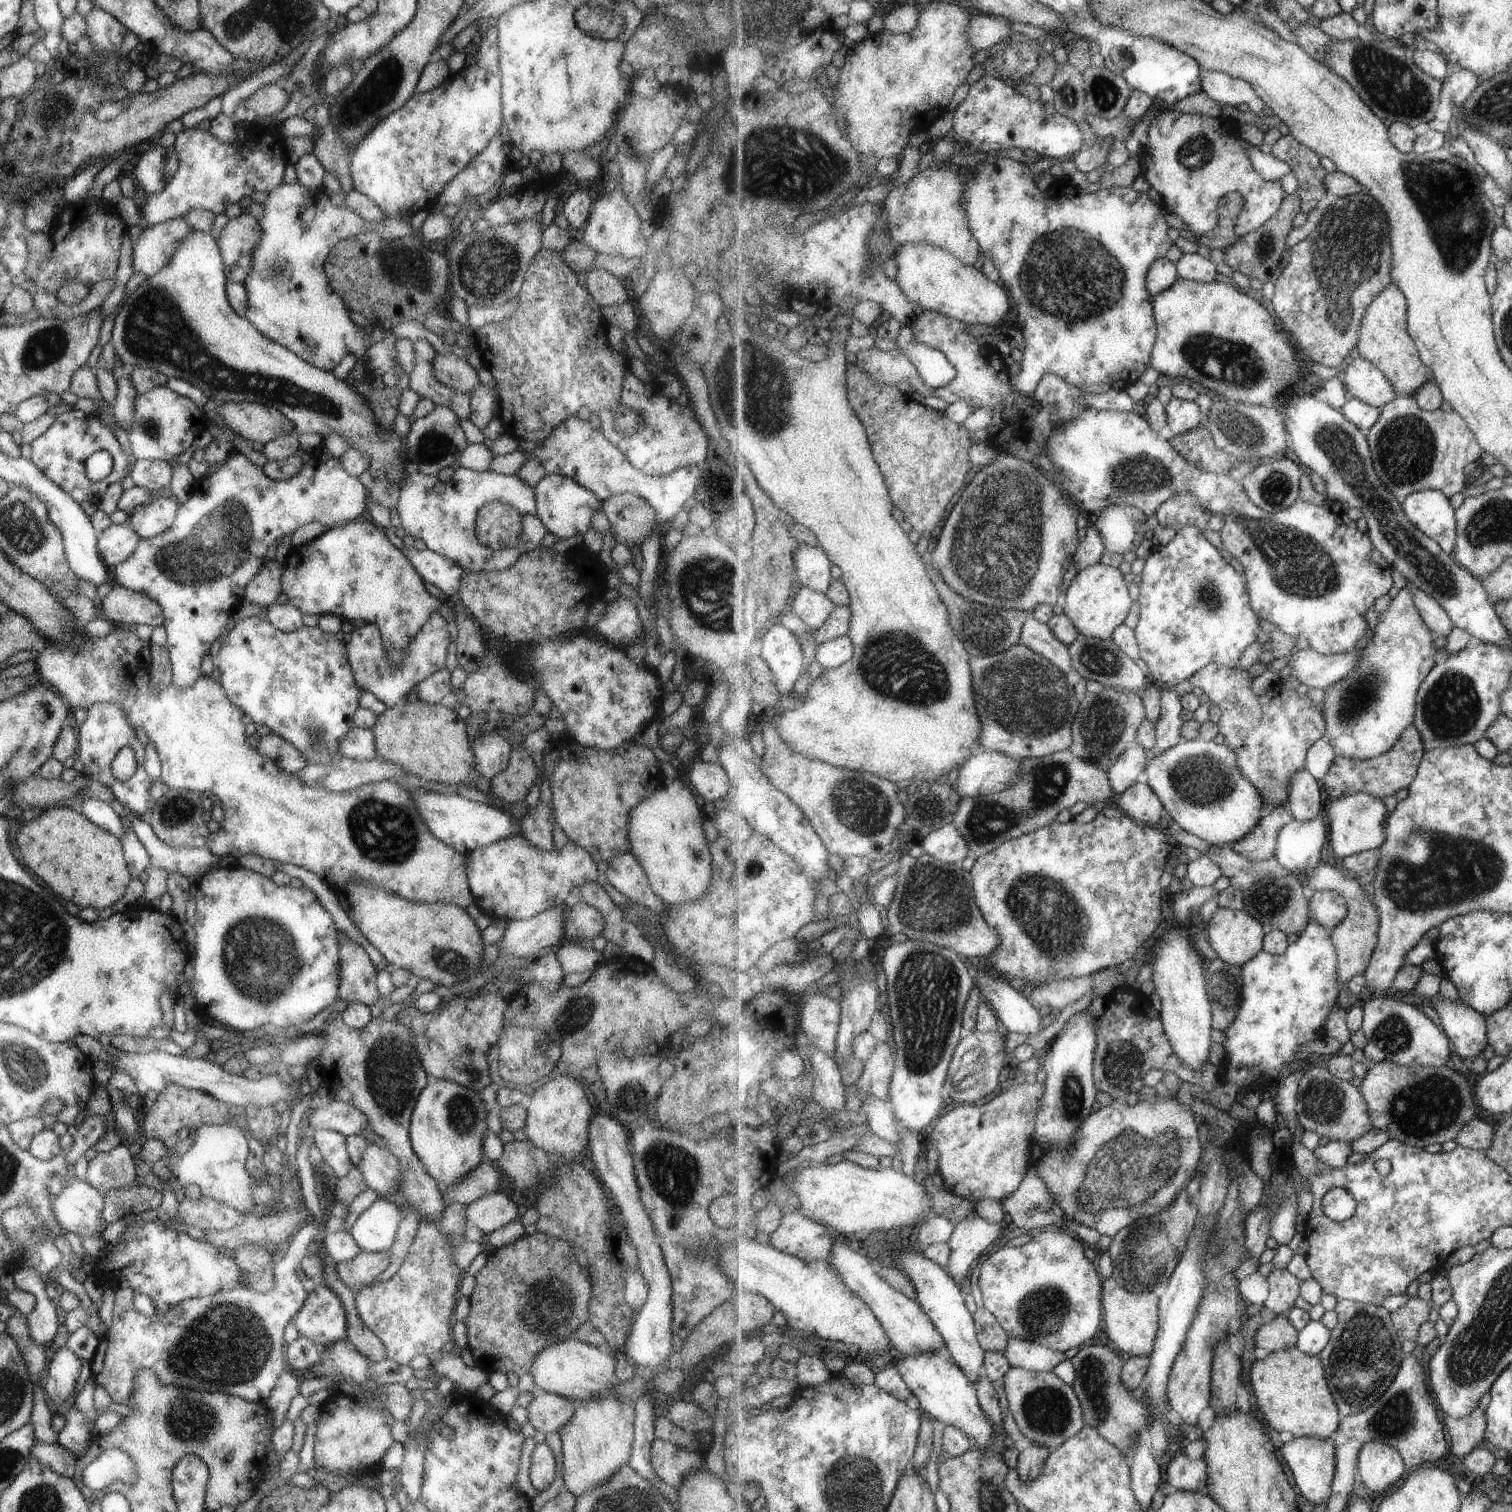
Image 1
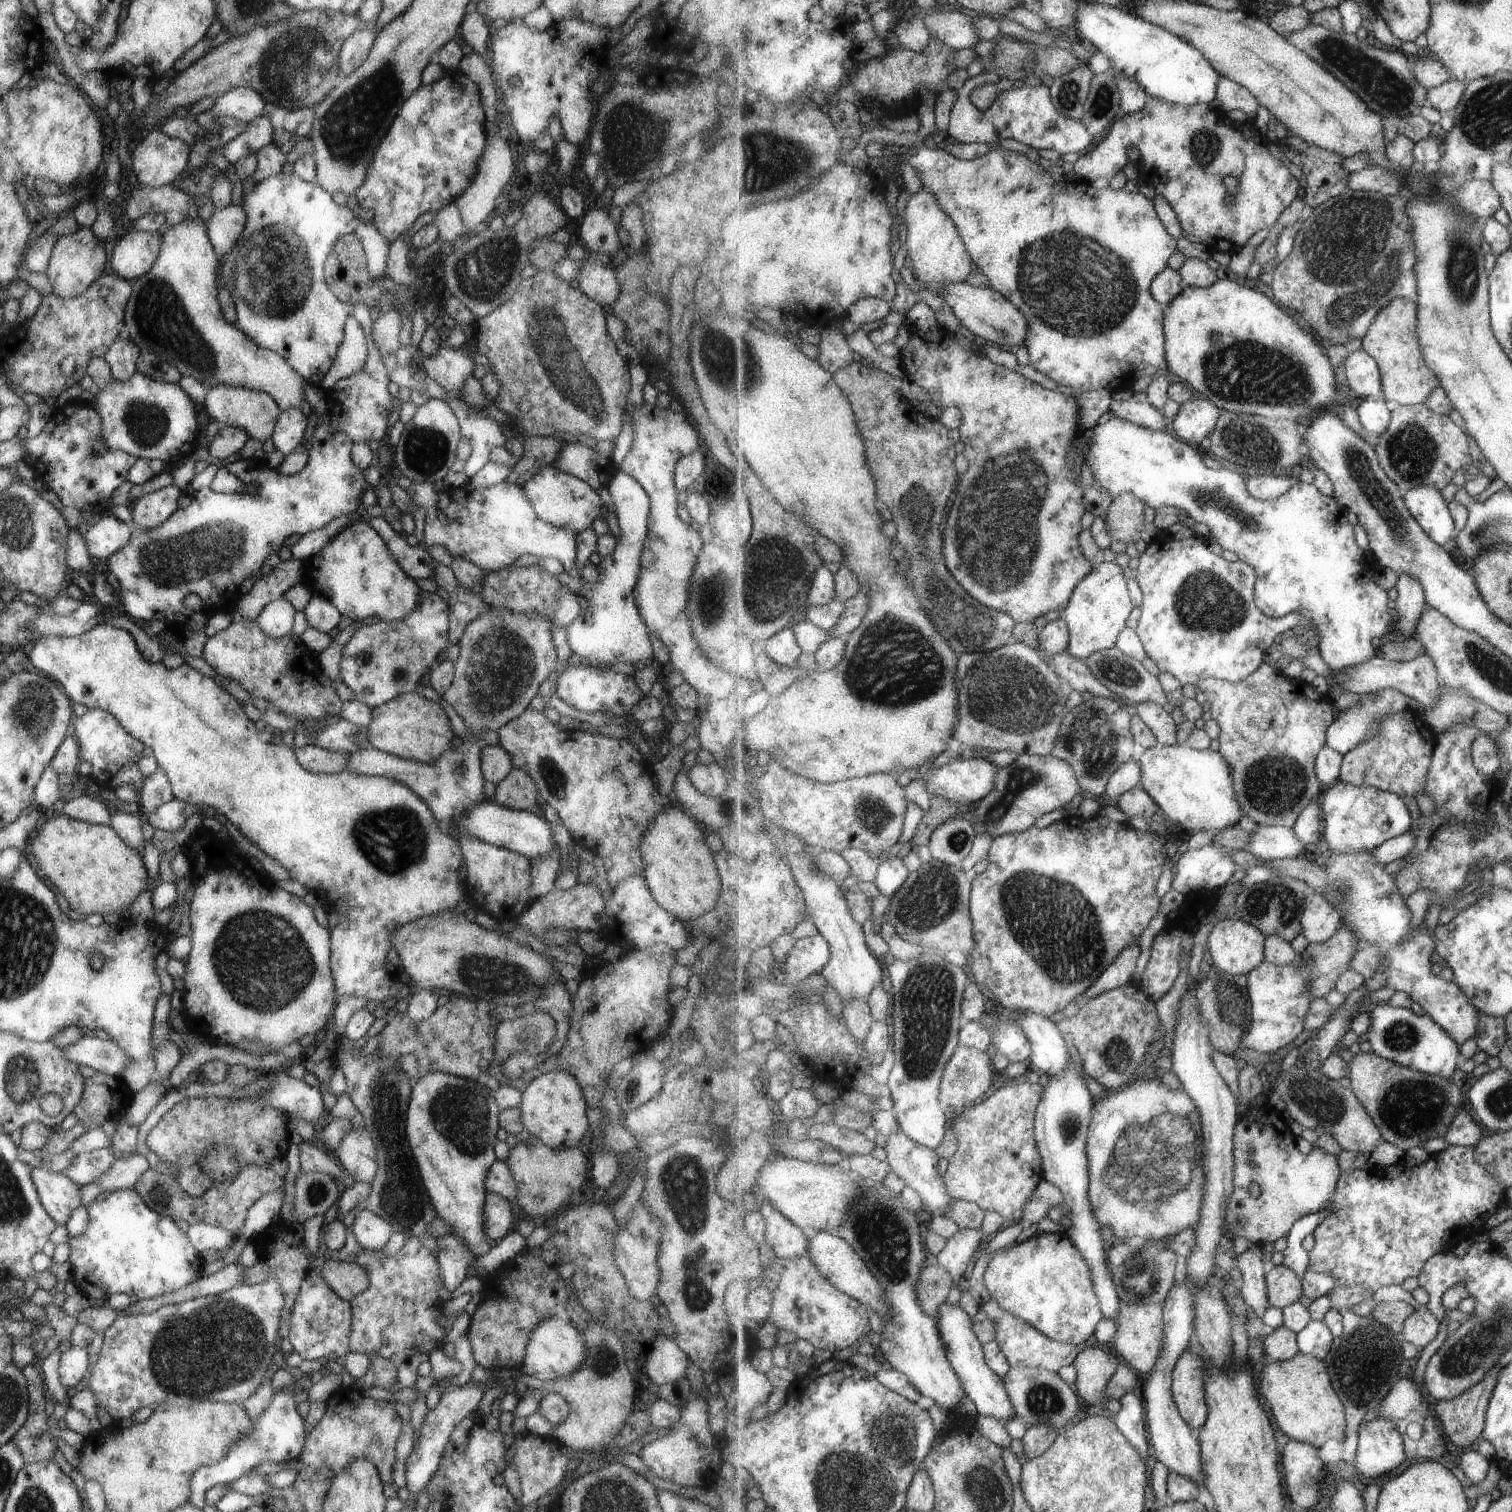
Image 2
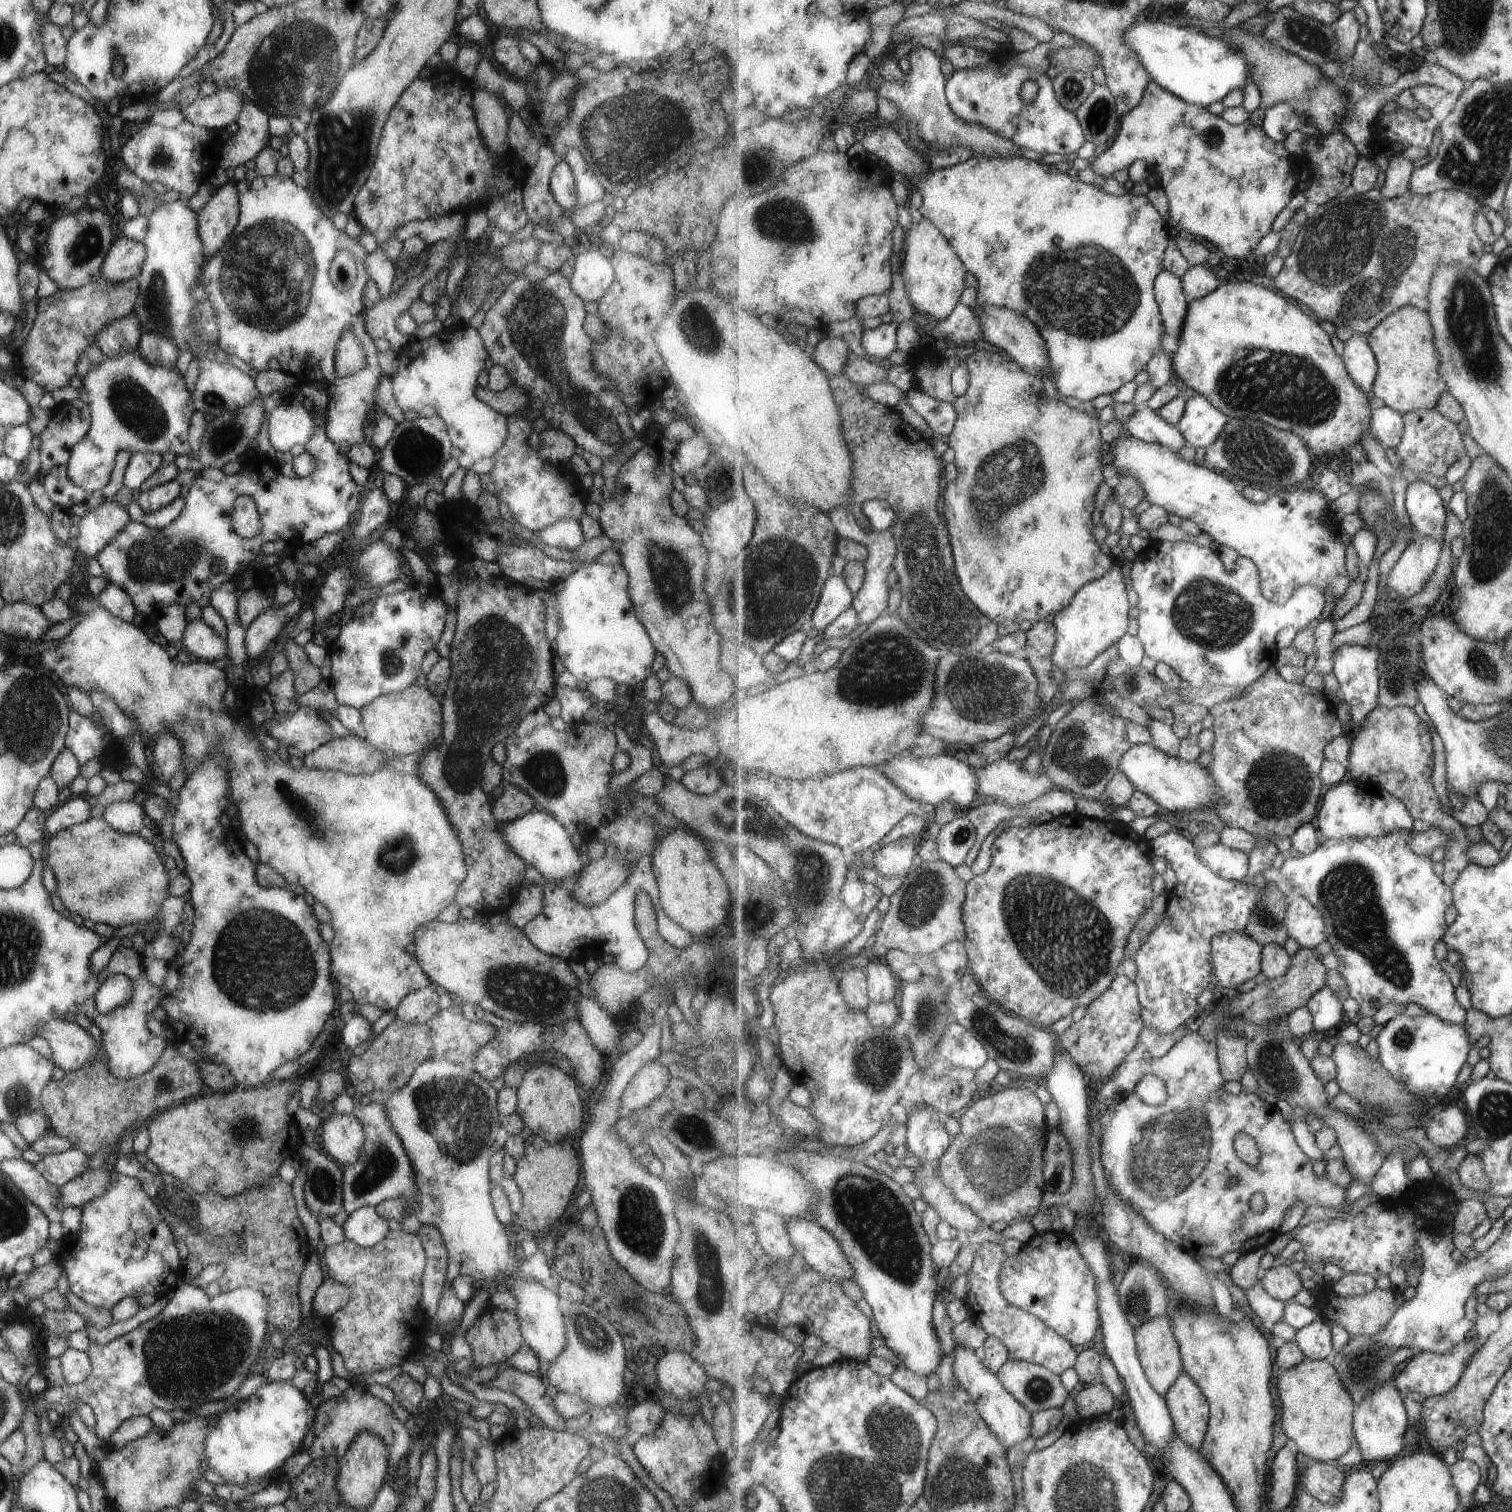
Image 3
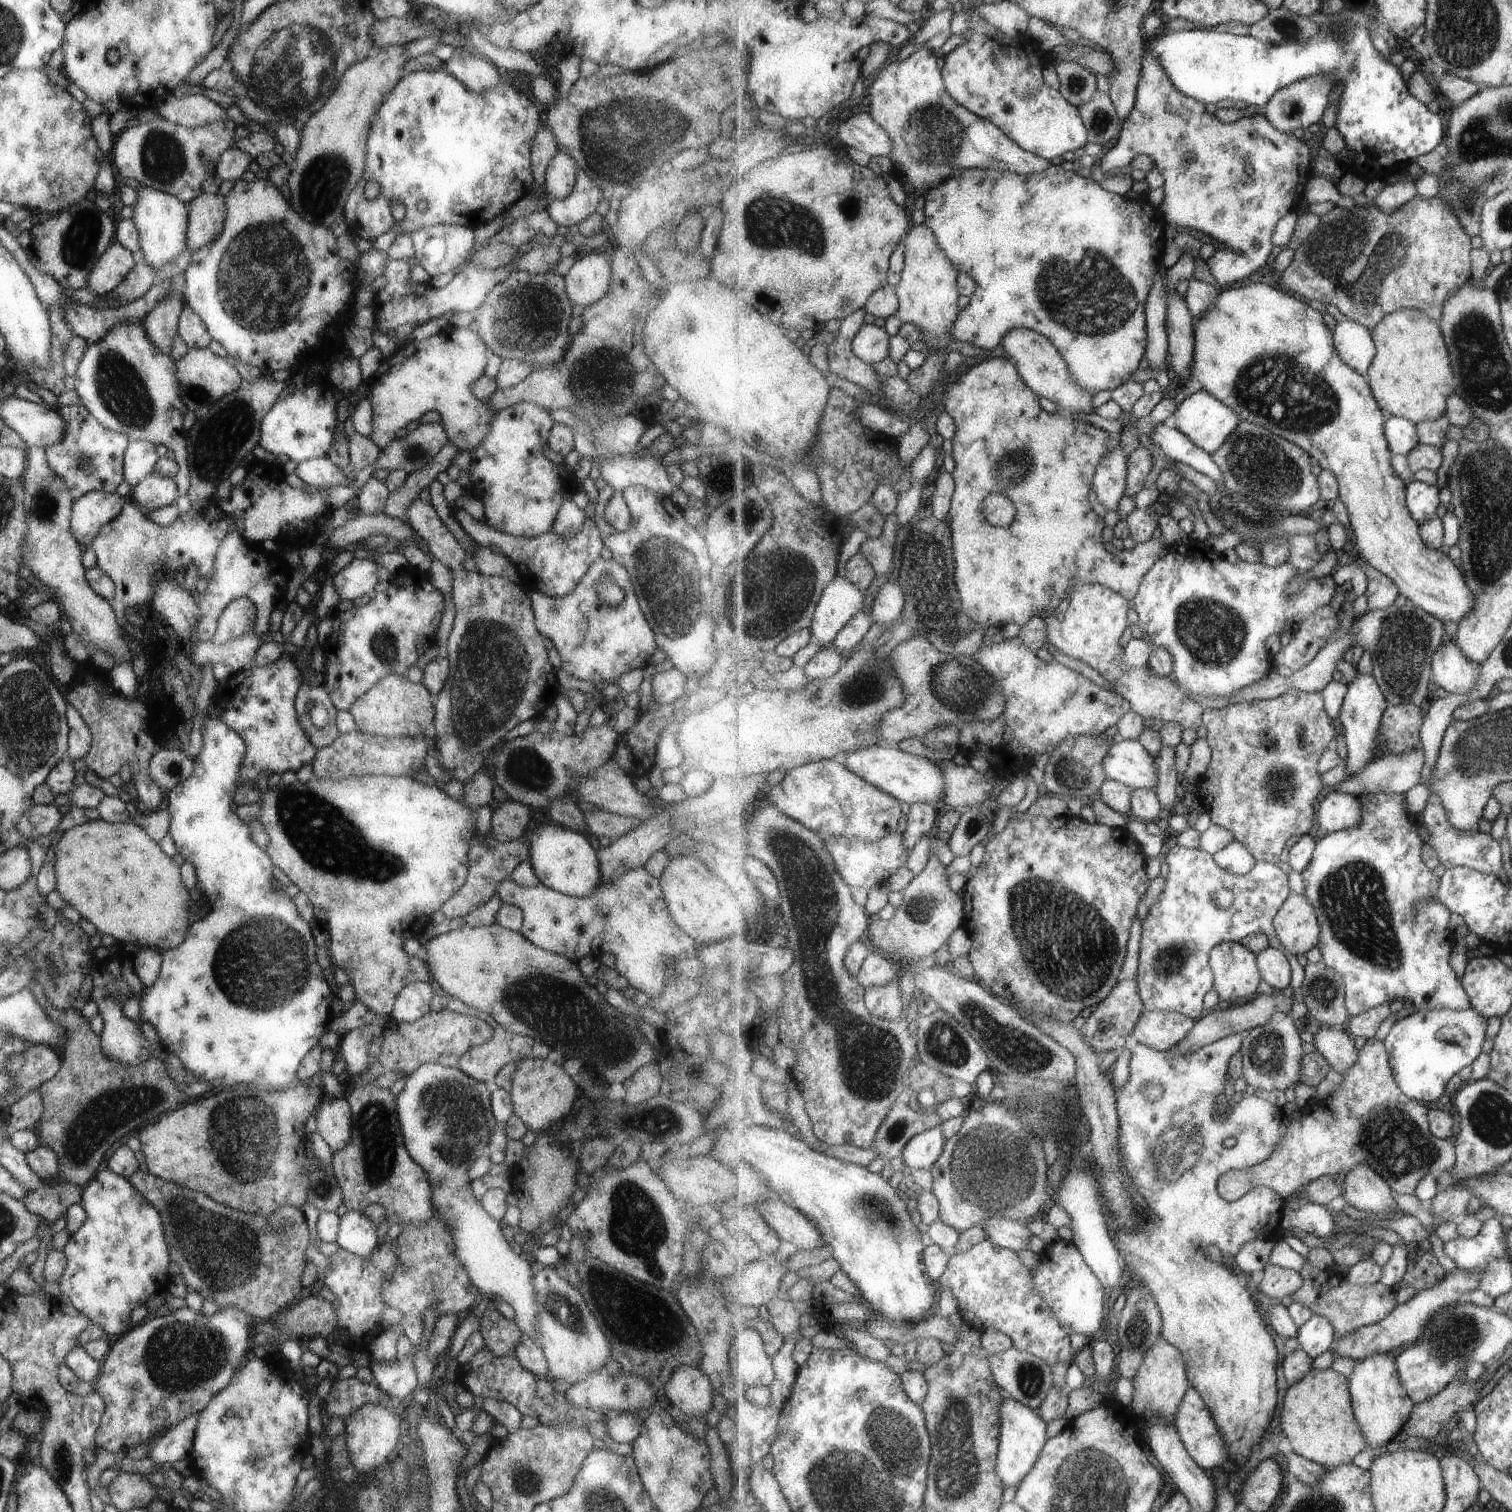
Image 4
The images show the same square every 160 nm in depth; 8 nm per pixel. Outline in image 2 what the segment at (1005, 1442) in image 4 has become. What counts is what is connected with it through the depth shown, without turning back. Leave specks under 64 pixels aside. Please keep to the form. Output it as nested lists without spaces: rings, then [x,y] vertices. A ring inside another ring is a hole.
[[[945,1301],[940,1306],[937,1324],[946,1345],[947,1356],[963,1381],[966,1396],[974,1403],[977,1412],[993,1417],[1001,1423],[1017,1417],[1004,1380],[987,1364],[984,1344],[975,1332],[973,1317],[969,1316],[959,1303],[950,1304]]]

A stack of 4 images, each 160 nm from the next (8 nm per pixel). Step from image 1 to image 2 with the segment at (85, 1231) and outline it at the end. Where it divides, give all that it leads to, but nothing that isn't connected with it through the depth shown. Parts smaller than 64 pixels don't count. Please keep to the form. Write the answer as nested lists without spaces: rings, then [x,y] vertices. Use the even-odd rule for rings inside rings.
[[[33,1167],[30,1172],[39,1202],[58,1226],[63,1226],[71,1211],[80,1205],[80,1186],[51,1167]]]

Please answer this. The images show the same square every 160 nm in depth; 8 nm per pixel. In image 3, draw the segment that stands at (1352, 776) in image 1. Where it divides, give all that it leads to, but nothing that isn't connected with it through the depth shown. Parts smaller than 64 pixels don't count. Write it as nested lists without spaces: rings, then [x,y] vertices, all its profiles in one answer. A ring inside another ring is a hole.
[[[1397,707],[1372,710],[1360,728],[1356,728],[1348,769],[1353,778],[1362,783],[1370,783],[1402,800],[1410,809],[1415,820],[1428,821],[1433,827],[1448,835],[1448,849],[1443,859],[1441,879],[1451,889],[1461,872],[1470,865],[1470,842],[1465,839],[1463,825],[1453,816],[1441,810],[1439,796],[1433,788],[1431,774],[1435,766],[1433,738],[1429,732],[1426,717],[1417,708]]]

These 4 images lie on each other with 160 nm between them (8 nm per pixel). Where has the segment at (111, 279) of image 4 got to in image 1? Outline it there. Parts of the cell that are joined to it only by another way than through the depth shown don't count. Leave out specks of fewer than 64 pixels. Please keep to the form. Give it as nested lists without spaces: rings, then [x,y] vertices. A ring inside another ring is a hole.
[[[175,217],[144,227],[137,242],[132,243],[132,272],[141,272],[150,277],[165,266],[179,243],[192,228],[182,217]]]

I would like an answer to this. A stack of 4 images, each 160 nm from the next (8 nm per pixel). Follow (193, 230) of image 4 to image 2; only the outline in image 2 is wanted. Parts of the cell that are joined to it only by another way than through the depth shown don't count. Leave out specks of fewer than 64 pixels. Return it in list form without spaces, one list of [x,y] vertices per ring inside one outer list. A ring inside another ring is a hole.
[[[229,204],[225,208],[214,209],[204,222],[213,252],[219,259],[229,254],[243,230],[246,216],[240,204]]]

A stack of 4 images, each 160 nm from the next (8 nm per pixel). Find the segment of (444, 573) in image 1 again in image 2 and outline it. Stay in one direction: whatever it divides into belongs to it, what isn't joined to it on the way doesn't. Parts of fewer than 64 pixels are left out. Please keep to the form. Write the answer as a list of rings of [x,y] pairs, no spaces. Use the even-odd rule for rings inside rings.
[[[372,517],[369,525],[381,537],[394,563],[411,579],[421,580],[434,574],[434,566],[426,546],[410,546],[405,542],[404,534],[391,529],[383,517]]]

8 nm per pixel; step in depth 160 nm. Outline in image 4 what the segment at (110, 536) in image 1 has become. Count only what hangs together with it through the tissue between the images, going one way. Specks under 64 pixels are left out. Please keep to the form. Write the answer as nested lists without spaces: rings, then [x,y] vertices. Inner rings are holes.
[[[89,491],[72,501],[69,530],[73,538],[84,549],[90,544],[99,529],[113,520],[128,502],[115,491]]]

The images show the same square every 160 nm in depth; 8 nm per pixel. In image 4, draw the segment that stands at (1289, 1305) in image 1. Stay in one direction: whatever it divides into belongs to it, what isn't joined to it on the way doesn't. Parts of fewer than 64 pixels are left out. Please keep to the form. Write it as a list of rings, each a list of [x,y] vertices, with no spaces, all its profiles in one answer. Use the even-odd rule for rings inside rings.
[[[1269,1264],[1259,1284],[1259,1290],[1269,1298],[1279,1300],[1285,1296],[1291,1297],[1305,1284],[1305,1281],[1303,1275],[1296,1270]]]

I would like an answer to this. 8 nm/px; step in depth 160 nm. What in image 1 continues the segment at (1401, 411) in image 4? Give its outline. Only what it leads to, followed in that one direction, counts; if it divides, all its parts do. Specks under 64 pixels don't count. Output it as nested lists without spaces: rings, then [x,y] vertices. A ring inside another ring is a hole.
[[[1395,283],[1380,292],[1370,304],[1367,314],[1362,318],[1358,335],[1360,356],[1376,364],[1391,379],[1400,396],[1415,399],[1426,411],[1441,408],[1446,398],[1434,380],[1434,372],[1422,361],[1418,345],[1408,331],[1407,300]]]

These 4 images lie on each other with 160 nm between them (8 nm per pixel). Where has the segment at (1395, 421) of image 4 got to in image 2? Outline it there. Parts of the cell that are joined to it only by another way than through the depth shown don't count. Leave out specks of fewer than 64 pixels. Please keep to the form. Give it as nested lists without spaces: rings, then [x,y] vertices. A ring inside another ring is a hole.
[[[1358,400],[1355,410],[1360,424],[1372,436],[1381,436],[1391,424],[1392,411],[1387,408],[1385,401]]]

